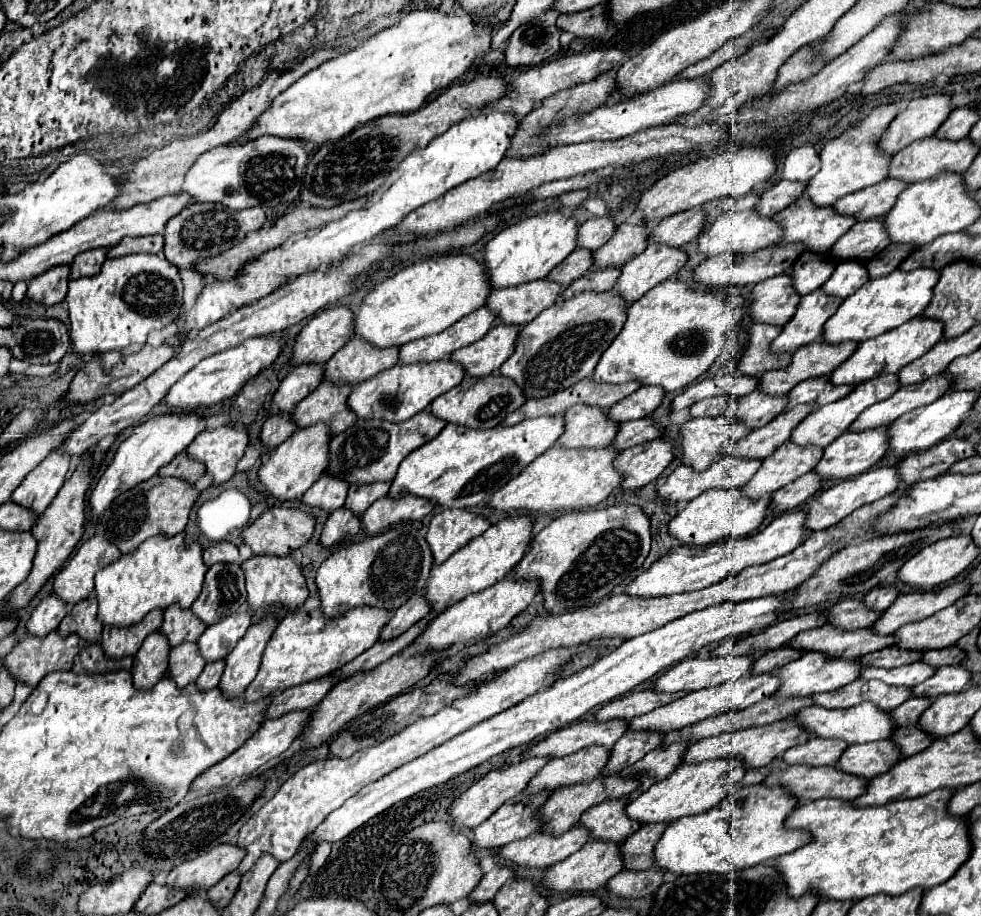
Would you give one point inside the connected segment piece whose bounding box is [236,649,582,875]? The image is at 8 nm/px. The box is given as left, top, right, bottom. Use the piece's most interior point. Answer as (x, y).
(310, 794)

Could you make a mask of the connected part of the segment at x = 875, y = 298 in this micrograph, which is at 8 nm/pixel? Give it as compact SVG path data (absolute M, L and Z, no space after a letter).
M896 269L882 279L866 281L854 295L846 297L840 303L838 311L828 319L828 323L824 325L822 341L830 345L840 345L846 341L860 343L900 327L902 323L918 317L926 309L932 299L932 287L938 277L940 273L934 269L916 269L910 273Z

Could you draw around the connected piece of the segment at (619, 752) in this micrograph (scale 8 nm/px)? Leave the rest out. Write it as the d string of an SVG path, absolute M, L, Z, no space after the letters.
M644 731L624 733L622 739L618 739L618 743L610 749L610 757L608 757L606 765L602 767L600 775L604 775L604 777L616 775L616 773L624 771L626 767L634 765L646 753L656 749L660 745L662 737L664 735L660 735L660 733L644 733Z

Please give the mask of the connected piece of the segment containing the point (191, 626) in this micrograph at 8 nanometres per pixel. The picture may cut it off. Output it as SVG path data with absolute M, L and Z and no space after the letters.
M170 605L164 611L164 623L160 627L160 633L168 639L170 647L176 647L186 641L198 641L206 625L192 615L190 609L182 611L178 605Z

